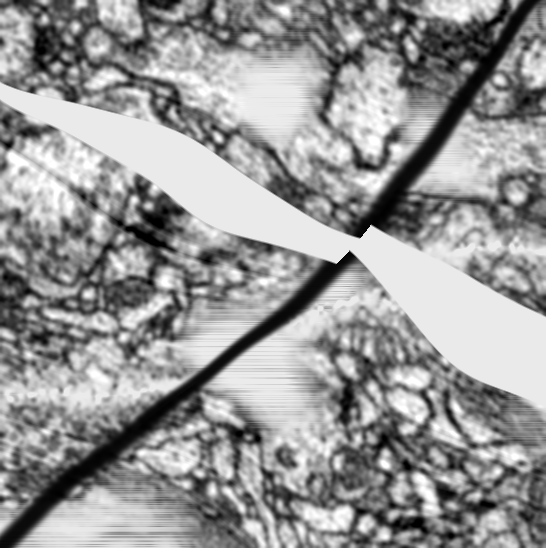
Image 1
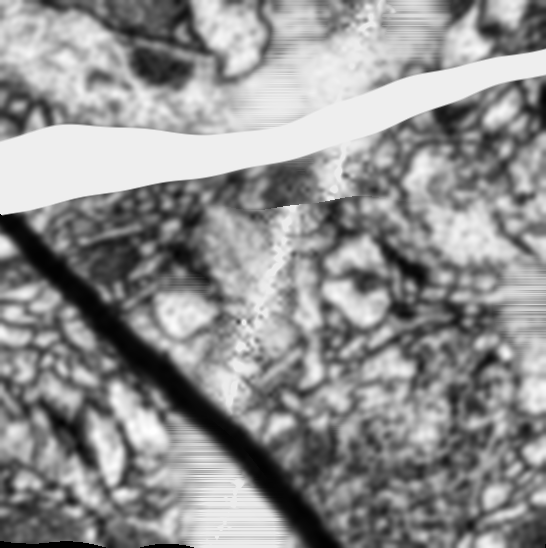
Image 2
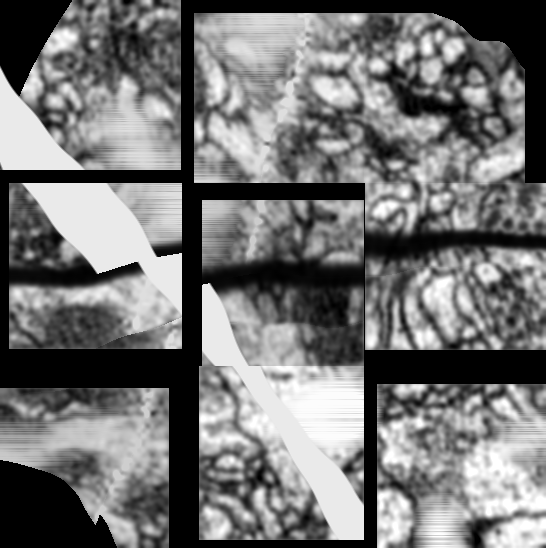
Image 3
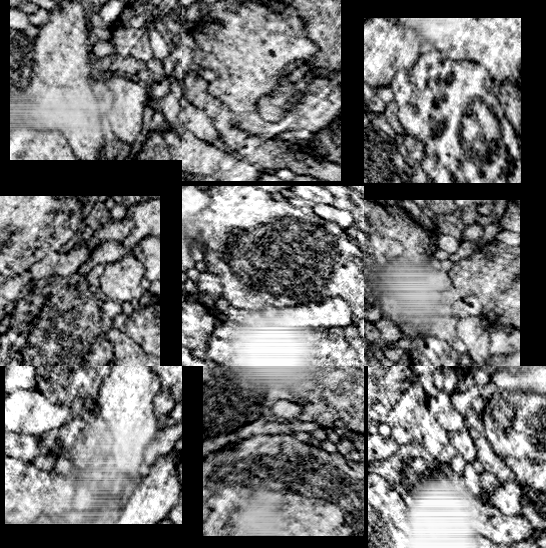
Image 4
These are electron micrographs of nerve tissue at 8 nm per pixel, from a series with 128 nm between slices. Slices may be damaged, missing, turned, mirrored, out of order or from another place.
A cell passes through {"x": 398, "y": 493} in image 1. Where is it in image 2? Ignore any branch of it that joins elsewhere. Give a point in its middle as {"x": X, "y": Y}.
{"x": 76, "y": 331}

